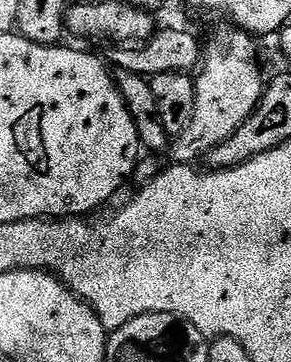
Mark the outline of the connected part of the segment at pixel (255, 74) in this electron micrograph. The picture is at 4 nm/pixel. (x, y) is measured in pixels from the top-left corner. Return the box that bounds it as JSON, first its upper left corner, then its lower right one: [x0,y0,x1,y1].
[170,24,266,163]

